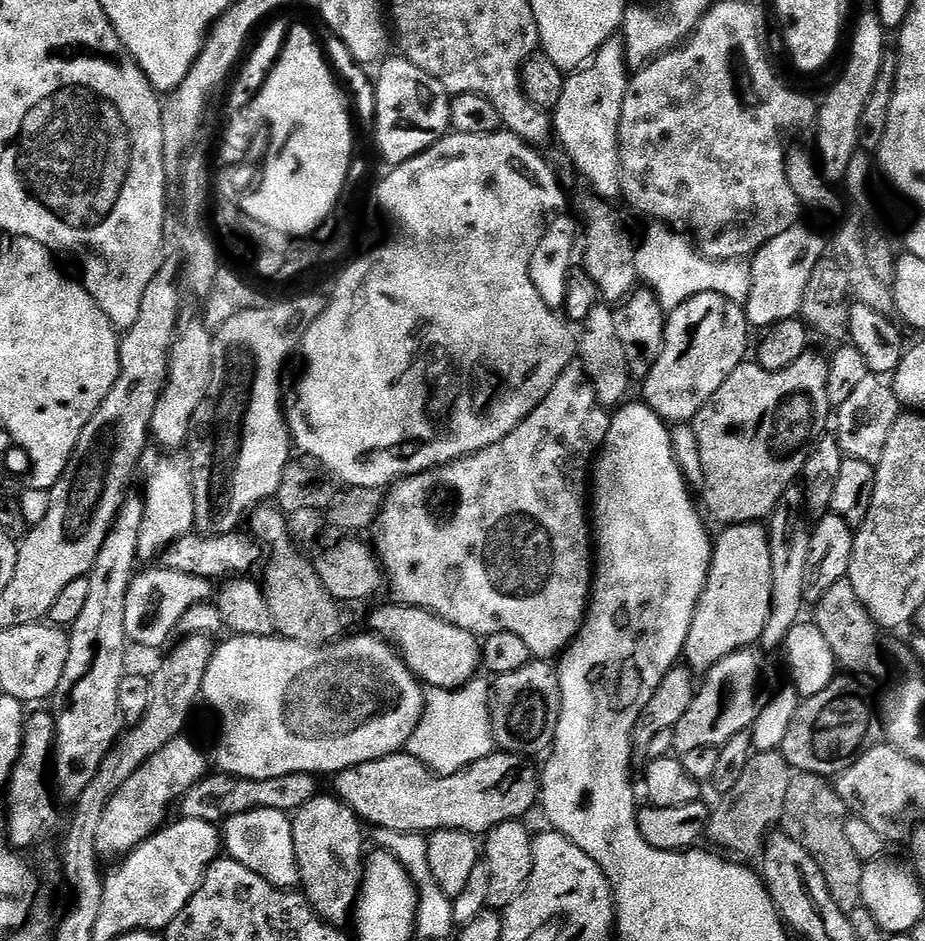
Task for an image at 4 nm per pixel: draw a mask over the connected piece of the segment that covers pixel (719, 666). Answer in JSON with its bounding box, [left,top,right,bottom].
[672,650,760,753]

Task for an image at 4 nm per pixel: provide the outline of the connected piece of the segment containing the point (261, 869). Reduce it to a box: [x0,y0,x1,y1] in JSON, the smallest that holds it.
[222,810,299,890]

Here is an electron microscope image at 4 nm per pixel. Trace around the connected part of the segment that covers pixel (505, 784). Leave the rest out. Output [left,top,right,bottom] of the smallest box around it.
[335,750,540,838]

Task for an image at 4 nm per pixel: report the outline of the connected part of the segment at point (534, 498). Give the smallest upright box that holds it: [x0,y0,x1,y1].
[374,366,610,662]

